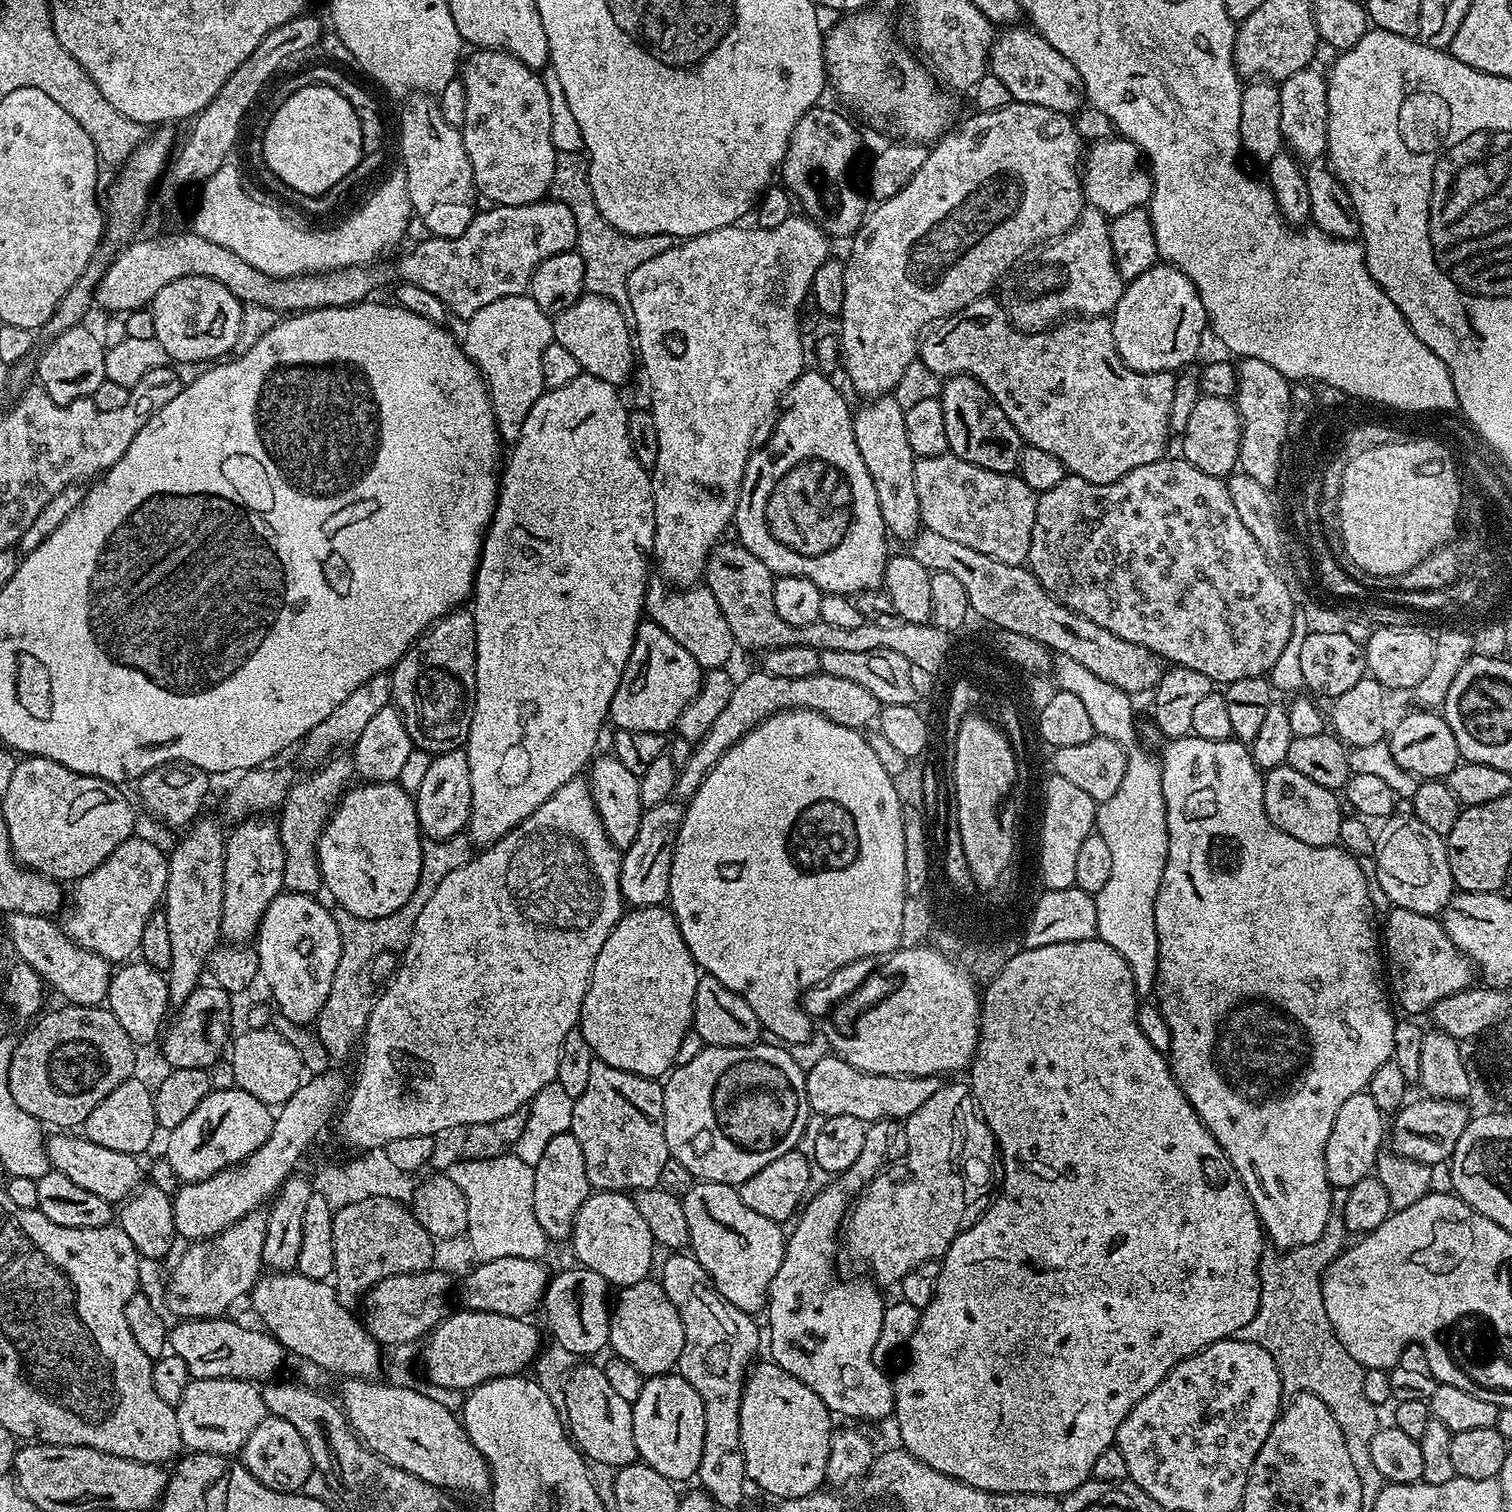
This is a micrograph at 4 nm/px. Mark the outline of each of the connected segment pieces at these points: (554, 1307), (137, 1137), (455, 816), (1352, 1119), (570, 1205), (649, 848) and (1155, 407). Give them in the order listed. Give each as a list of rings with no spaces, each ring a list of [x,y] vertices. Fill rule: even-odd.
[[[583,1266],[568,1268],[551,1277],[548,1290],[542,1301],[542,1313],[548,1319],[548,1328],[560,1348],[570,1350],[577,1358],[592,1358],[595,1352],[609,1347],[608,1335],[612,1325],[610,1311],[610,1285],[602,1274]]]
[[[139,1078],[122,1082],[90,1114],[82,1125],[82,1135],[85,1140],[98,1142],[98,1146],[106,1146],[110,1150],[122,1150],[122,1154],[139,1157],[152,1144],[152,1139],[158,1135],[156,1119],[154,1118],[153,1089],[147,1088]]]
[[[457,750],[433,755],[430,770],[426,770],[425,776],[422,777],[422,786],[416,788],[414,799],[420,831],[427,839],[446,840],[463,833],[468,827],[468,819],[472,817],[472,787],[470,786],[470,762],[467,751]]]
[[[1365,1090],[1346,1098],[1338,1109],[1338,1118],[1334,1118],[1334,1130],[1330,1130],[1330,1138],[1326,1138],[1326,1178],[1329,1184],[1333,1188],[1350,1190],[1362,1182],[1362,1178],[1373,1175],[1383,1140],[1385,1143],[1386,1114],[1378,1102],[1374,1102],[1372,1095]]]
[[[572,1131],[558,1134],[558,1138],[550,1138],[533,1172],[535,1217],[549,1241],[567,1241],[571,1237],[578,1210],[590,1194],[586,1158],[582,1158],[582,1146],[578,1146],[578,1138],[574,1138]]]
[[[669,802],[644,810],[638,834],[634,837],[634,842],[623,849],[620,858],[620,897],[625,905],[632,908],[654,908],[667,901],[672,855],[676,835],[684,821],[684,809],[683,803]]]
[[[981,298],[929,327],[920,341],[918,359],[941,378],[976,377],[1010,418],[1025,445],[1054,454],[1065,470],[1086,478],[1086,482],[1114,482],[1138,466],[1165,459],[1176,376],[1171,372],[1135,372],[1124,365],[1118,346],[1114,346],[1111,319],[1068,318],[1043,332],[1020,332],[1008,321],[999,299]]]

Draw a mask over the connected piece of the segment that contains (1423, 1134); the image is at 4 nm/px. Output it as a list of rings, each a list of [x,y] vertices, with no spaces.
[[[1423,1098],[1424,1100],[1409,1099],[1399,1112],[1395,1113],[1393,1122],[1390,1124],[1390,1148],[1399,1156],[1414,1158],[1414,1162],[1431,1164],[1439,1166],[1440,1163],[1451,1161],[1454,1154],[1454,1146],[1458,1146],[1458,1138],[1462,1138],[1462,1130],[1466,1130],[1470,1119],[1470,1112],[1464,1109],[1465,1105],[1459,1100],[1433,1100]]]

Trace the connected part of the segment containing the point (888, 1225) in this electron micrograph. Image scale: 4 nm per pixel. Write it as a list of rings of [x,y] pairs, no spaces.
[[[941,1083],[940,1088],[914,1110],[908,1119],[903,1121],[908,1139],[908,1154],[906,1163],[908,1163],[908,1172],[912,1175],[912,1181],[908,1188],[900,1192],[897,1200],[864,1200],[860,1198],[851,1205],[850,1215],[846,1220],[846,1227],[842,1232],[843,1243],[848,1243],[848,1248],[860,1260],[868,1263],[871,1279],[877,1285],[884,1284],[899,1285],[910,1270],[922,1266],[931,1260],[939,1261],[944,1252],[954,1242],[954,1238],[965,1227],[966,1209],[964,1206],[965,1197],[960,1189],[960,1180],[956,1180],[956,1168],[954,1162],[954,1145],[958,1143],[958,1118],[960,1112],[965,1112],[973,1107],[974,1101],[967,1083],[948,1084]]]

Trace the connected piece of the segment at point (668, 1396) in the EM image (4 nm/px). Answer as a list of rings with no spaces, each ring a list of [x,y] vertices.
[[[679,1374],[647,1377],[642,1386],[642,1394],[638,1394],[635,1404],[632,1405],[632,1417],[634,1418],[636,1454],[643,1463],[658,1470],[658,1474],[662,1474],[673,1482],[681,1482],[680,1480],[690,1478],[692,1480],[697,1475],[702,1458],[704,1411],[702,1410],[702,1398],[698,1398],[690,1382],[683,1380]]]

